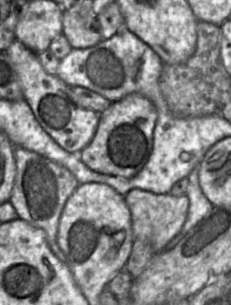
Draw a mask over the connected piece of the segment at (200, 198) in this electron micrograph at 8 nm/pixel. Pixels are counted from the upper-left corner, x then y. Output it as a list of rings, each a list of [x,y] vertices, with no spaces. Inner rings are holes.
[[[198,164],[187,176],[189,184],[186,195],[189,198],[189,208],[186,221],[180,232],[170,240],[164,250],[171,250],[174,248],[179,243],[179,241],[214,207],[213,204],[204,195],[199,185],[199,168],[200,164]]]

